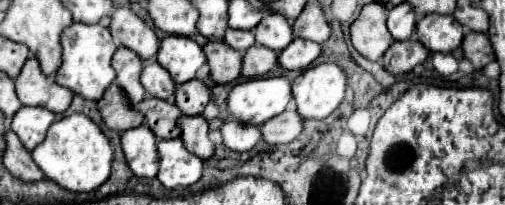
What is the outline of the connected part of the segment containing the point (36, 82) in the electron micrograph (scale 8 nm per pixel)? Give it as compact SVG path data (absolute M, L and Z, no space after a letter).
M28 58L16 78L16 94L22 106L40 106L50 112L64 112L72 102L72 92L40 72L36 58Z

